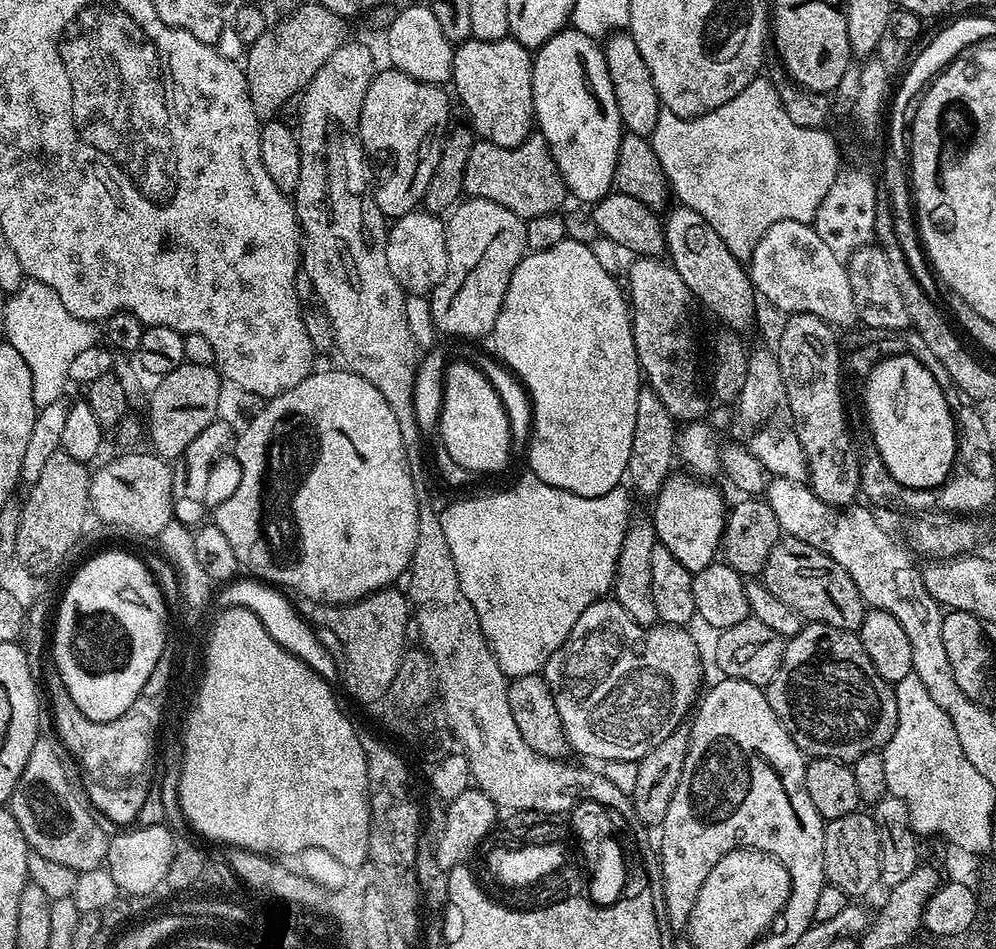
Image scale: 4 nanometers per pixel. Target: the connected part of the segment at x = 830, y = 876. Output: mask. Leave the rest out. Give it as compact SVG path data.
M857 810L824 826L824 879L850 898L864 896L880 881L879 828L867 811Z

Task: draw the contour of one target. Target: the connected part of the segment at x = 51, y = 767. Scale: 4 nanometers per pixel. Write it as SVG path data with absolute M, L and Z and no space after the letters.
M41 734L36 737L34 750L30 750L30 758L12 791L10 811L12 817L18 822L29 849L42 855L42 858L61 863L62 866L69 867L77 874L103 867L107 861L109 835L105 834L100 826L101 821L88 802L84 781L76 761L66 750L64 743L56 739L55 735Z

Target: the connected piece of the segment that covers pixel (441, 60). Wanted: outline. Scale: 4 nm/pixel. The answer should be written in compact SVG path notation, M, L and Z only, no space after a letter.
M427 3L412 4L399 9L386 29L388 35L388 56L391 67L410 74L418 82L447 85L452 79L452 53L454 46L442 34L438 21L428 9Z

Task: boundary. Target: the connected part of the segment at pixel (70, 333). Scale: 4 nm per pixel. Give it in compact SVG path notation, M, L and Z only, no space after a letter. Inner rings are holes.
M25 279L20 289L5 300L8 300L4 304L6 343L18 350L22 362L30 368L32 397L37 409L44 408L65 395L64 383L70 380L70 364L82 350L97 343L97 325L74 318L74 314L62 306L62 298L58 298L50 286L42 286L37 280Z

